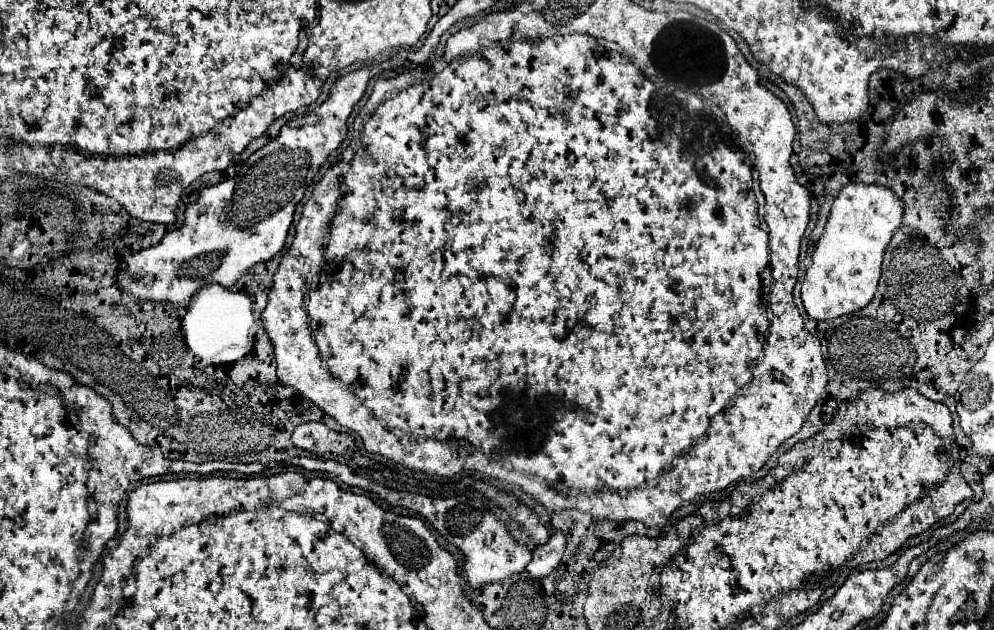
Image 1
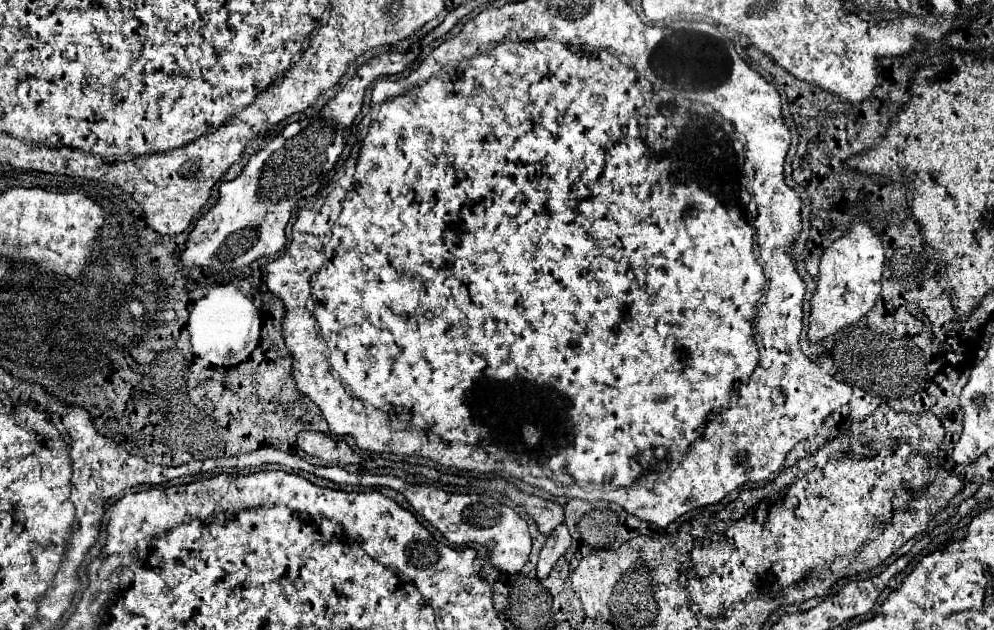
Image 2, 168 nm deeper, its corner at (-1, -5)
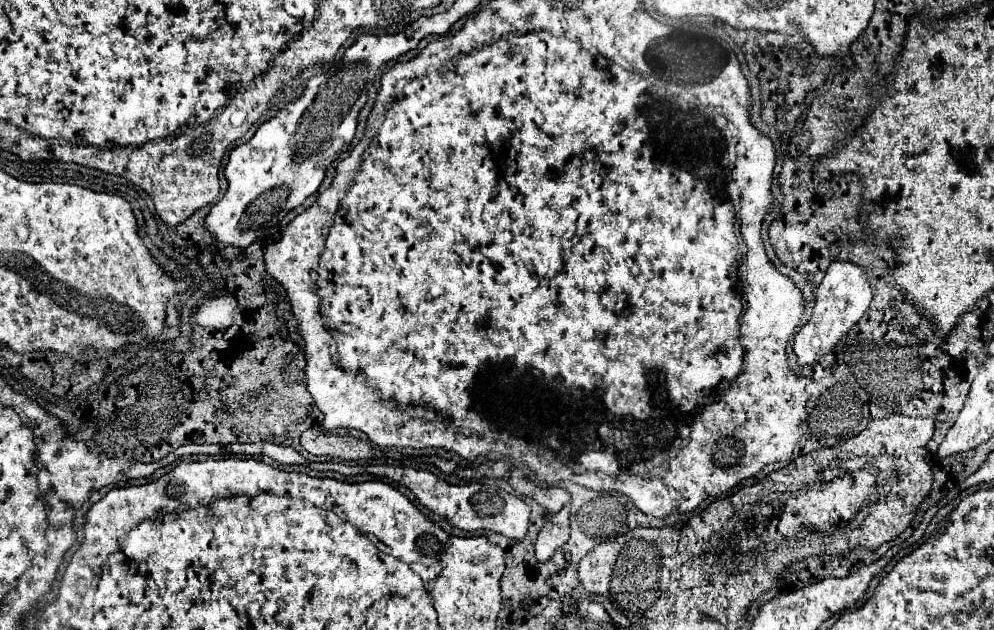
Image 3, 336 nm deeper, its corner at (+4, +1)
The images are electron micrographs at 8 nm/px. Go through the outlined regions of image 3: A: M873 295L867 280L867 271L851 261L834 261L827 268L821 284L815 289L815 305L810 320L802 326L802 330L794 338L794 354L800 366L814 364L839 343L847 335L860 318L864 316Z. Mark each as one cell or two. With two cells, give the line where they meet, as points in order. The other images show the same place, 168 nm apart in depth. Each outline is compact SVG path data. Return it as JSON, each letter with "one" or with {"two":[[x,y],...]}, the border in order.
{"A":"one"}

